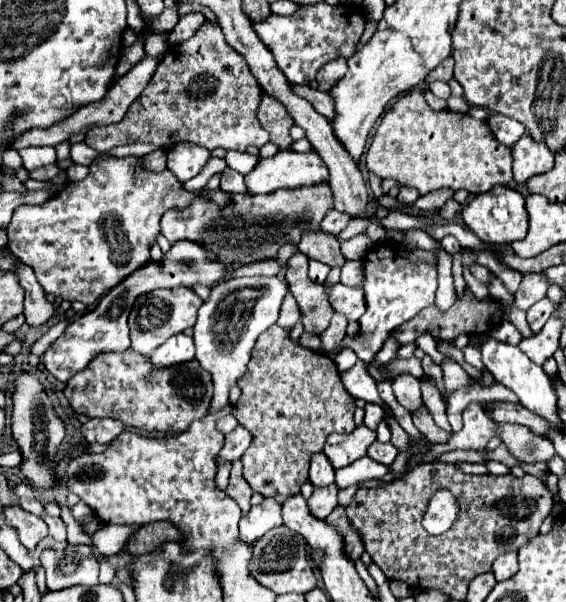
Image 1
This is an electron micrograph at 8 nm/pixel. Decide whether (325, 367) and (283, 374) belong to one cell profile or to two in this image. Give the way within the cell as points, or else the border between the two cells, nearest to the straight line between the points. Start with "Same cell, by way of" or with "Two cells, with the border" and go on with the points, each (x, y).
Same cell, by way of (301, 359), (286, 369)

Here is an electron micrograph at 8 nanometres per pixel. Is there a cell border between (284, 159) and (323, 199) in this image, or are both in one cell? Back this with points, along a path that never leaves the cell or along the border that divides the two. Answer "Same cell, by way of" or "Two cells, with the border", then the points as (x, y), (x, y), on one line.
Two cells, with the border (247, 193), (249, 193), (250, 195), (271, 194), (271, 192), (276, 192), (280, 189), (295, 189), (298, 187), (319, 185), (321, 182), (328, 181)

